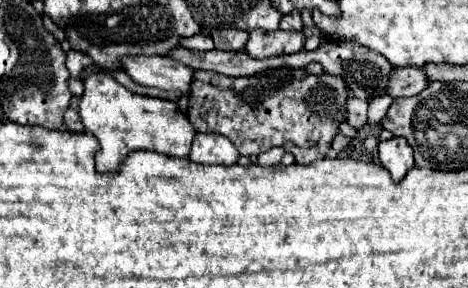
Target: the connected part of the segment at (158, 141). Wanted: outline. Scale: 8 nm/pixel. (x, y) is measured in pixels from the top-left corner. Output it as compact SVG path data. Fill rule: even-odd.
M91 72L83 80L83 96L79 100L79 116L85 126L97 140L99 150L95 154L97 166L101 170L117 170L125 156L133 150L153 150L169 156L185 158L189 154L195 128L179 112L177 102L139 96L123 88L113 80L113 76L103 72Z

